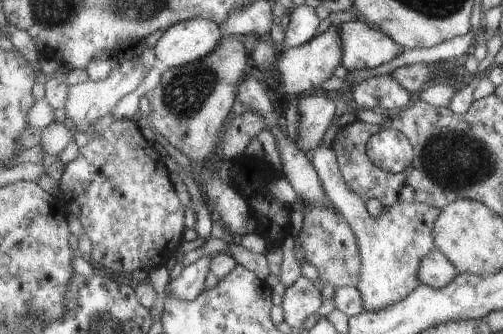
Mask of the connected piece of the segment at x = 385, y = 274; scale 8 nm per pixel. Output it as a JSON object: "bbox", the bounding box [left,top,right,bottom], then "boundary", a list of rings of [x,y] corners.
{"bbox":[311,139,443,312],"boundary":[[[332,139],[321,143],[312,150],[311,157],[327,194],[333,199],[337,208],[347,216],[349,224],[360,238],[362,262],[362,279],[358,286],[363,292],[367,311],[381,312],[385,308],[395,306],[415,292],[423,282],[420,279],[421,267],[425,257],[433,249],[437,249],[436,222],[443,209],[421,202],[405,202],[384,210],[378,218],[369,214],[367,202],[361,194],[357,194],[351,182],[345,178],[338,158],[334,151]]]}

